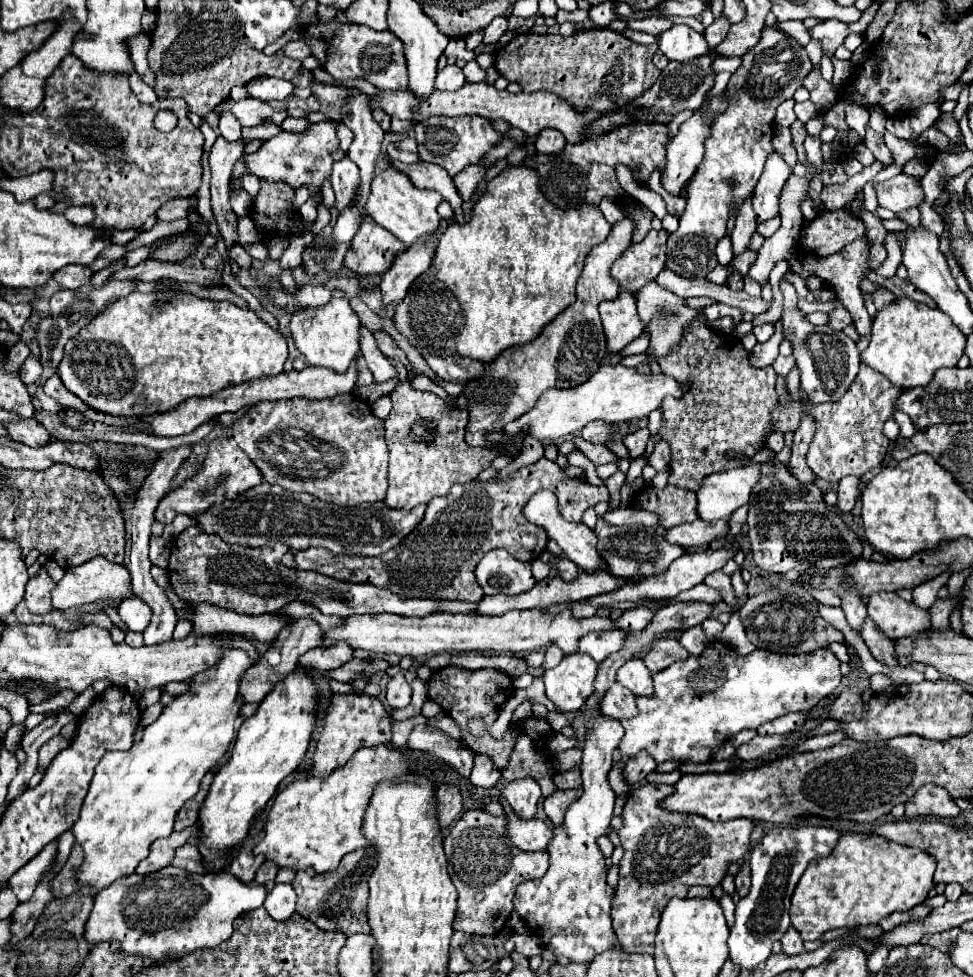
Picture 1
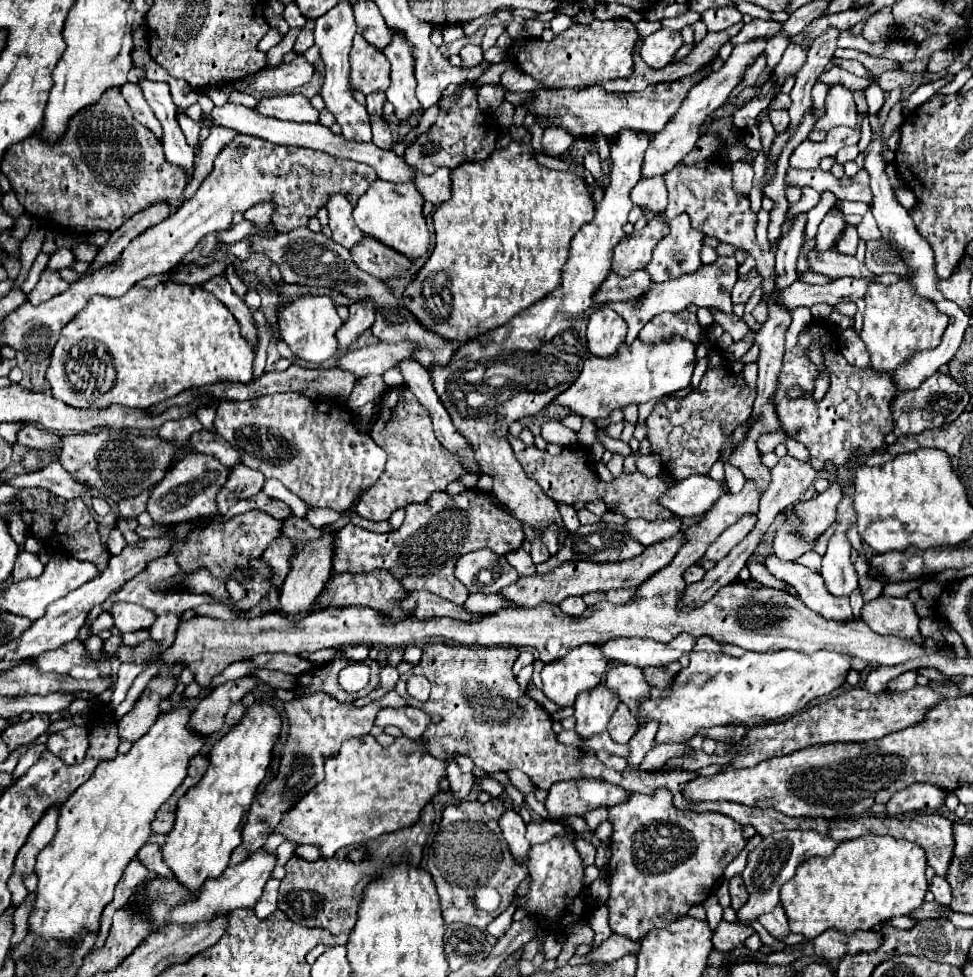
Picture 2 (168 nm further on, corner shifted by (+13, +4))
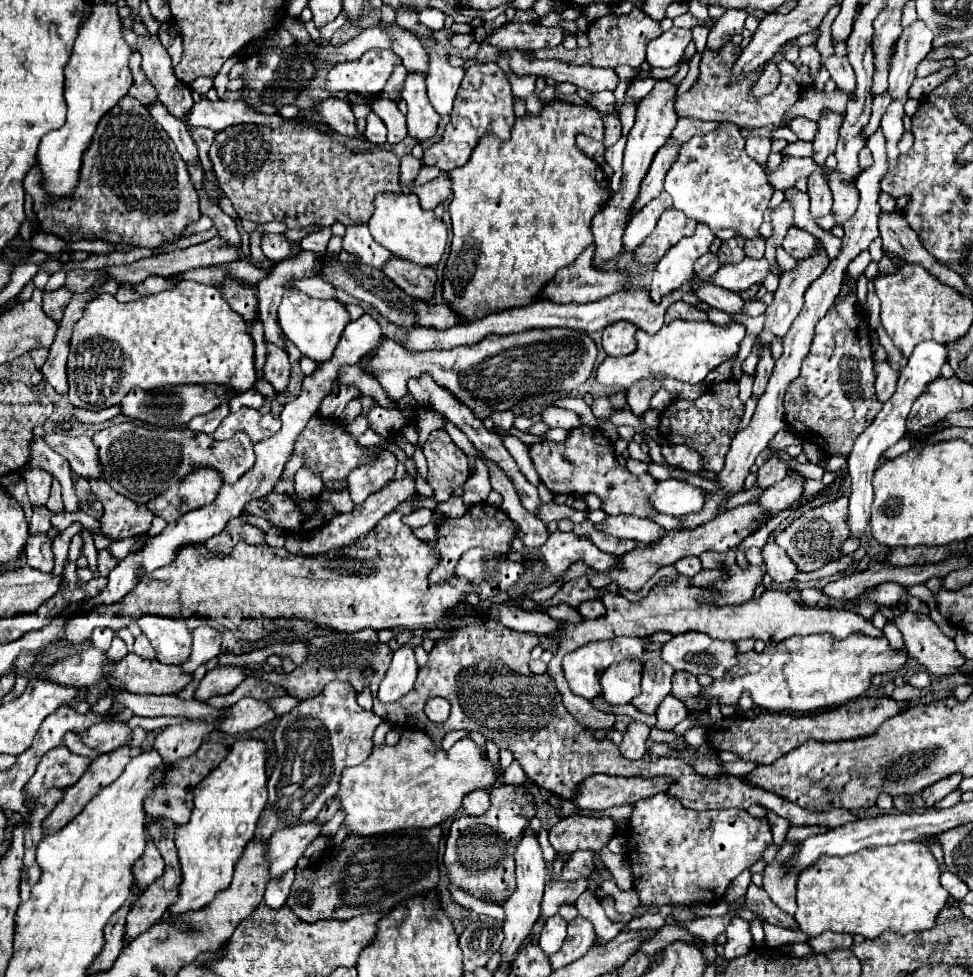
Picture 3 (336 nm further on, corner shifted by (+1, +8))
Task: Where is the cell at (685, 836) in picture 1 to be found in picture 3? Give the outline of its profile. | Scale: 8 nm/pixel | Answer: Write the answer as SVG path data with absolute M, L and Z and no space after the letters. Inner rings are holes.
M656 794L652 798L644 798L636 802L634 814L630 818L630 832L628 832L628 844L626 844L626 856L632 862L634 872L634 890L638 892L644 906L636 908L636 914L646 914L646 906L664 906L672 904L674 912L672 916L678 922L694 920L690 914L690 906L694 902L720 902L724 898L726 888L730 882L748 870L754 862L758 862L764 854L764 850L772 844L772 832L770 824L766 820L750 816L746 810L690 810L680 804L678 798L668 794Z

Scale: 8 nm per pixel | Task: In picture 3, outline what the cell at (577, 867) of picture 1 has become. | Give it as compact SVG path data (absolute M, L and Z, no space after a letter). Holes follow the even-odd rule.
M624 660L612 664L602 676L602 698L608 704L630 704L634 696L640 694L642 662Z

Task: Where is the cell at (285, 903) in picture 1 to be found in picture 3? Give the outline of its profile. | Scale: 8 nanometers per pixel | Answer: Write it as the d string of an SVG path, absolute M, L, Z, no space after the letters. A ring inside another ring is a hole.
M294 870L286 872L284 876L272 878L266 886L266 894L264 894L264 902L268 904L268 908L280 908L286 904L286 898L290 894L290 886L294 882Z

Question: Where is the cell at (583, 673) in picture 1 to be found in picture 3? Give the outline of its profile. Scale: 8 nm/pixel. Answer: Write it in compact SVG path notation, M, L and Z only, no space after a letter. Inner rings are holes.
M658 632L652 635L652 646L648 652L644 652L642 648L642 640L640 638L616 638L616 640L600 640L600 642L592 642L592 644L584 644L580 648L576 648L576 652L570 652L568 656L564 656L562 660L562 668L564 668L564 676L572 688L574 694L592 700L596 696L602 694L600 688L600 676L602 672L620 660L630 660L630 658L638 658L638 660L648 660L660 655L662 646L671 640L673 635L666 632Z

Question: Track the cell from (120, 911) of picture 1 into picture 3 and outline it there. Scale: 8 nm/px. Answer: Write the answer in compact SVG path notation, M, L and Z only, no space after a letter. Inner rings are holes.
M318 820L302 822L298 826L280 828L268 840L268 858L270 858L270 876L280 876L290 868L296 868L296 860L304 854L310 842L320 836L322 824Z

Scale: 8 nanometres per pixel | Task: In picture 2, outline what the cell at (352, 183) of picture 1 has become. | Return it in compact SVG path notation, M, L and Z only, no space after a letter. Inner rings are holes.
M332 194L326 202L326 210L330 216L330 230L332 240L336 240L344 248L352 248L362 240L360 228L356 228L356 222L352 218L352 204L344 194Z

